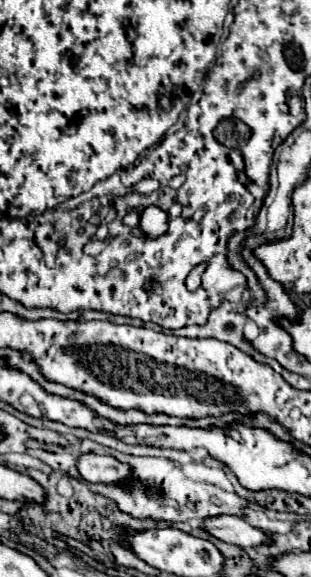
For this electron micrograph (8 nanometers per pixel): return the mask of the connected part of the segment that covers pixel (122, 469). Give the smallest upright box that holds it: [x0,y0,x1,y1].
[78,453,130,483]

